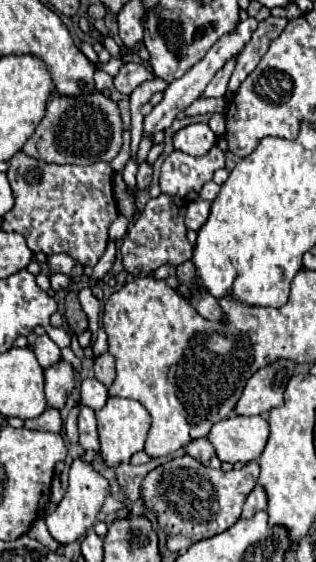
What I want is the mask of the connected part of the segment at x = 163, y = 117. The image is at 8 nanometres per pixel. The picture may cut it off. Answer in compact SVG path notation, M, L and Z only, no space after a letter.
M255 18L241 20L239 26L237 26L237 30L235 30L233 34L227 34L227 36L219 38L219 42L205 54L205 58L203 58L199 64L195 64L183 78L173 80L173 82L167 86L167 90L165 90L165 98L153 108L153 112L151 112L149 116L145 116L145 120L143 120L143 134L145 134L145 136L155 136L157 132L163 132L165 128L171 126L173 118L175 118L181 110L189 108L195 100L199 100L201 94L203 94L203 90L207 88L207 84L209 84L211 78L215 76L215 72L227 62L227 58L233 58L233 56L237 56L237 54L243 50L243 46L249 42L249 38L251 38L251 34L255 32L255 28L257 28L257 20L255 20Z

